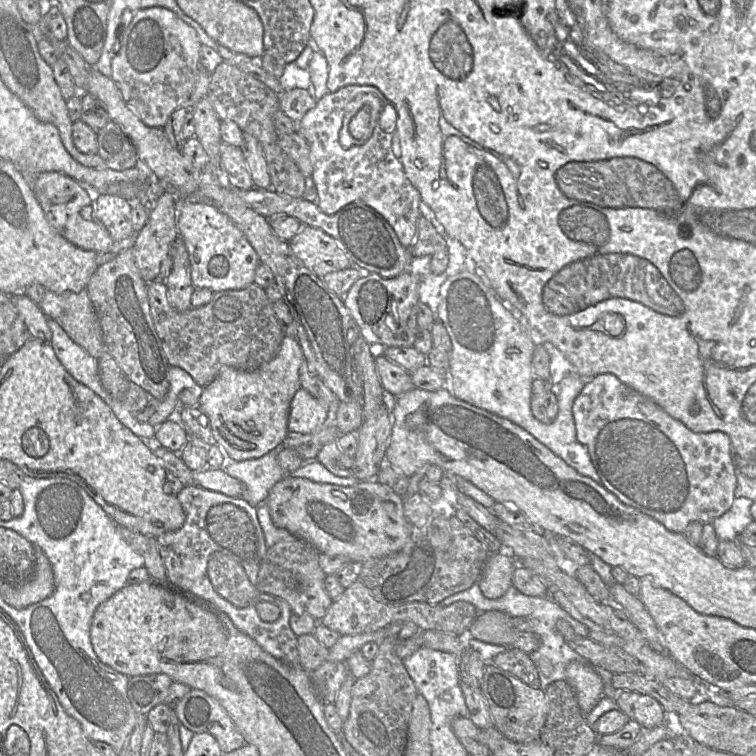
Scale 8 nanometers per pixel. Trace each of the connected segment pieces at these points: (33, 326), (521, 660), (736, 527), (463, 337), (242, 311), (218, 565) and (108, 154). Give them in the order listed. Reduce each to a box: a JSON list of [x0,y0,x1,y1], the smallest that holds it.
[[11,293,52,343],[492,648,540,688],[711,497,753,542],[436,270,601,483],[146,282,285,385],[208,552,260,607],[97,121,137,171]]

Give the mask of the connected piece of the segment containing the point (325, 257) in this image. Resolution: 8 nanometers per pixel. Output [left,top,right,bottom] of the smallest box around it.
[289,226,352,277]

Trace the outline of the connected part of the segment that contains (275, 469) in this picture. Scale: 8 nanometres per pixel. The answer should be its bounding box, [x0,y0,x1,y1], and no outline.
[223,446,286,506]

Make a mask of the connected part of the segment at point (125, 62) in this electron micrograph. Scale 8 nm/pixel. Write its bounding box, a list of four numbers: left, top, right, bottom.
[111,7,201,128]

